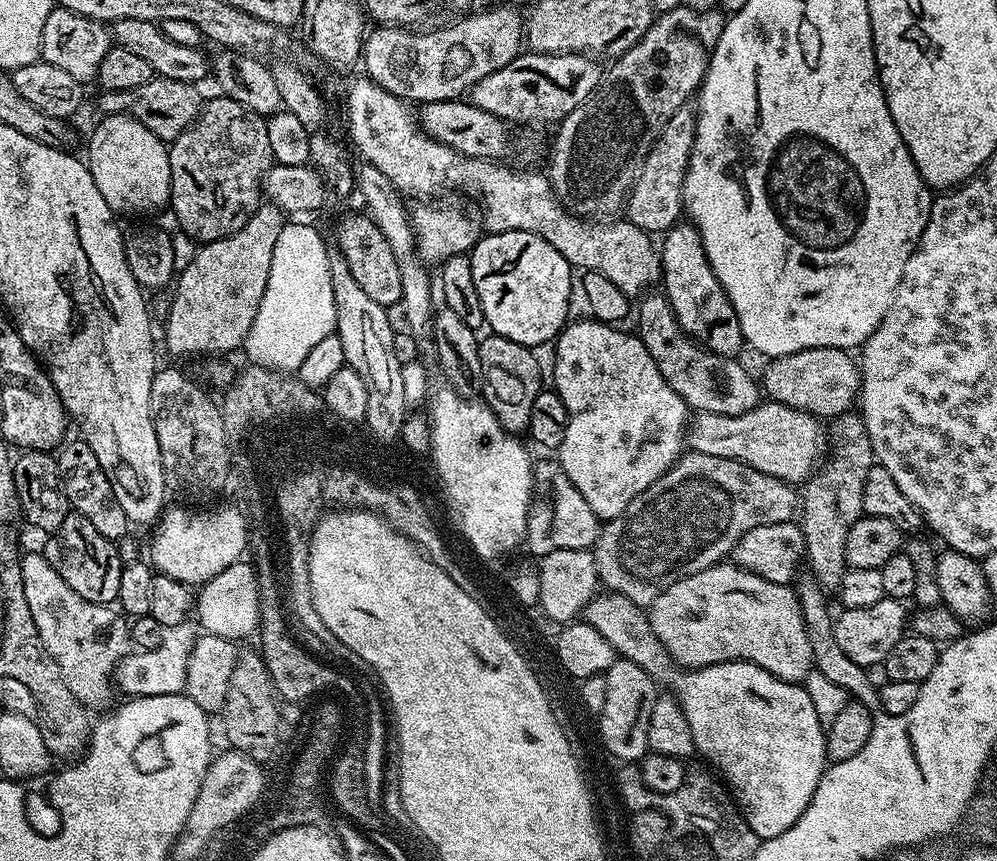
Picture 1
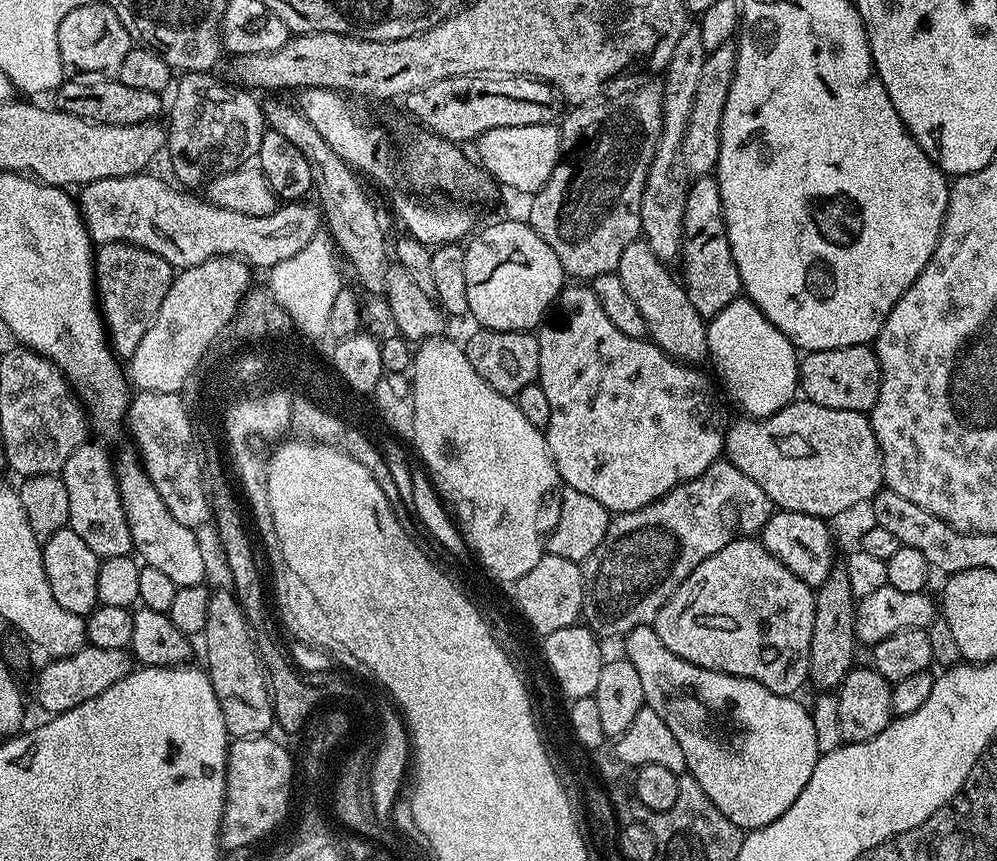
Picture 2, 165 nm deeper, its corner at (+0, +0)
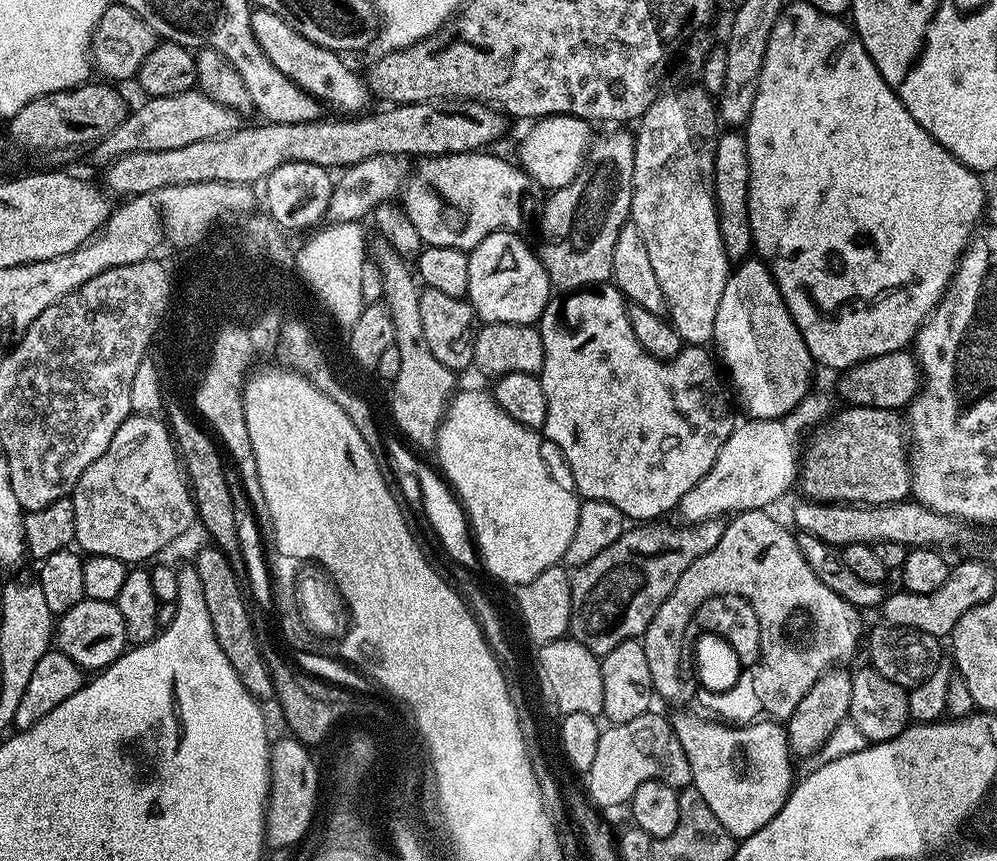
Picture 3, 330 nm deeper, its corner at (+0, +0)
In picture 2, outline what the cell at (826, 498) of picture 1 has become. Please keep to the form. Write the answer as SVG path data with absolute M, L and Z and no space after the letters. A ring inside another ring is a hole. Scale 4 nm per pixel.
M833 567L832 572L822 582L822 586L815 589L816 605L814 606L814 630L810 638L810 666L808 667L808 680L814 687L820 688L821 693L828 694L839 689L840 684L846 678L846 674L857 663L856 648L856 606L857 599L850 590L850 578L846 578L843 567Z

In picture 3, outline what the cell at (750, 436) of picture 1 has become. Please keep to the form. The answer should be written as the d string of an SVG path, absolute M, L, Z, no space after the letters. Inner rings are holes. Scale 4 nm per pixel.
M845 407L845 412L837 411L827 422L819 425L811 433L806 447L802 452L802 475L798 480L798 488L805 492L809 501L817 504L854 504L857 506L867 506L870 504L899 504L909 499L912 491L912 469L910 467L910 448L906 443L906 424L899 411L890 409Z

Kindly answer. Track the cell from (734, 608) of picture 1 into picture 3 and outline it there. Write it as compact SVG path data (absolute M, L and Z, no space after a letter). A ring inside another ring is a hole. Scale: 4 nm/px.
M740 511L735 513L725 523L722 538L718 538L718 546L710 550L710 554L702 554L682 578L674 586L670 598L662 602L658 614L650 622L650 626L643 634L644 649L646 650L646 662L650 662L650 678L652 687L660 684L664 688L664 676L679 677L684 670L684 658L682 652L682 641L684 627L687 625L689 612L692 612L690 624L694 626L696 636L706 634L712 638L718 638L724 642L728 648L740 648L740 660L736 662L739 674L744 671L753 671L755 693L758 694L763 711L767 713L773 721L787 722L790 714L794 714L794 706L806 698L806 690L818 682L818 678L823 672L827 672L833 666L851 665L851 660L855 658L856 651L861 651L862 641L866 636L866 627L861 609L854 607L846 598L838 598L814 570L810 570L810 562L802 558L802 550L796 542L796 536L788 533L774 517L771 511ZM772 580L772 614L760 614L756 612L758 600L752 600L754 596L758 598L768 598L766 596L766 586L770 586Z

